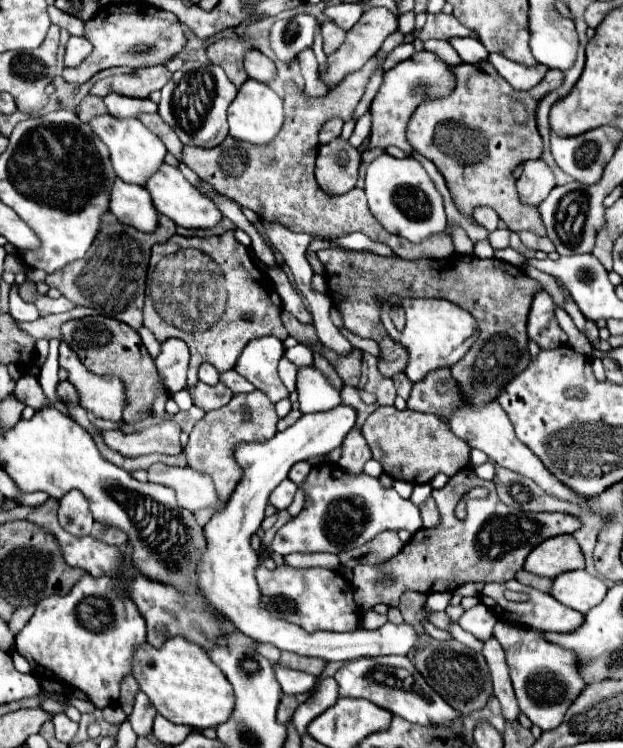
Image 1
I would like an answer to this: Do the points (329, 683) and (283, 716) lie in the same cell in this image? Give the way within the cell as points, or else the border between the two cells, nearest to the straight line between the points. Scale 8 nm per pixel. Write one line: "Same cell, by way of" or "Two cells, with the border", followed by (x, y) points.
Two cells, with the border (292, 721), (295, 710), (299, 707), (299, 704), (302, 704), (309, 698), (311, 692)

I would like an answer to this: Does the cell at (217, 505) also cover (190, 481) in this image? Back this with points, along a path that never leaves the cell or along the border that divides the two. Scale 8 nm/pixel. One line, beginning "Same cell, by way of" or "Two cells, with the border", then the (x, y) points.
Same cell, by way of (203, 491)

